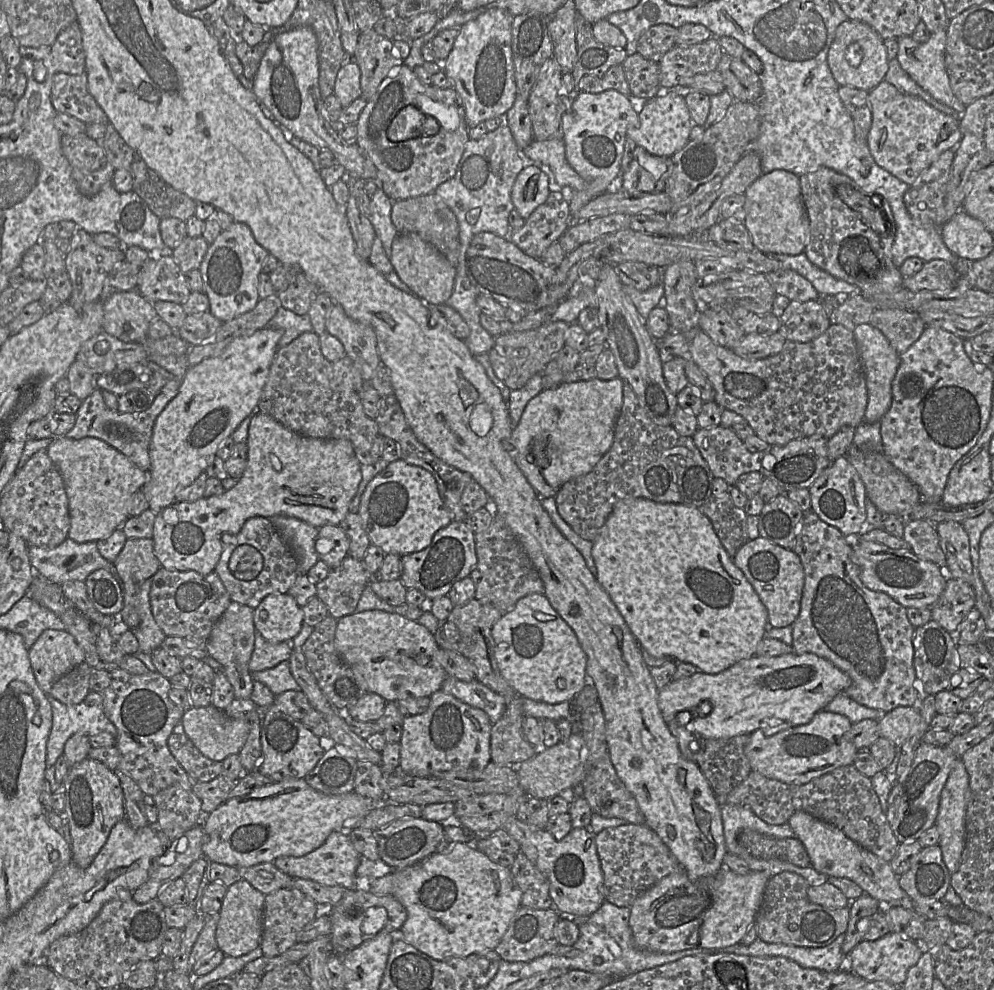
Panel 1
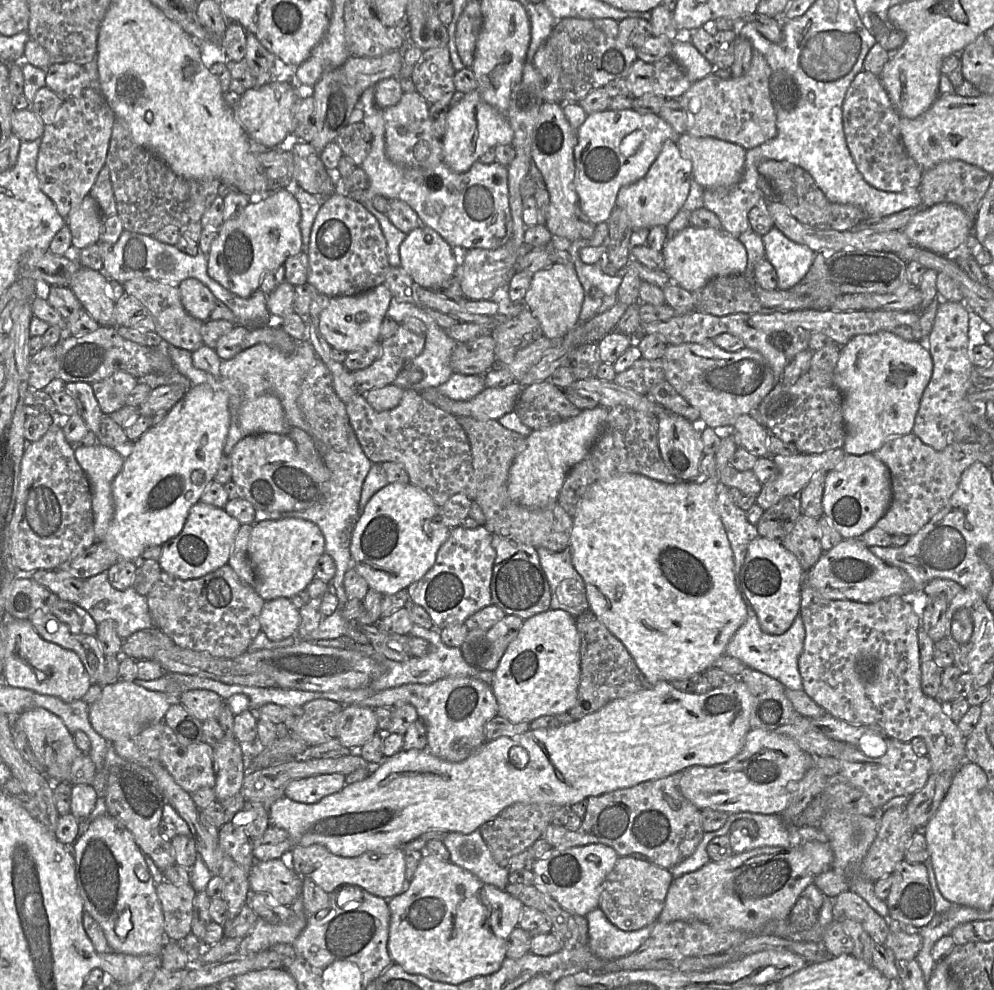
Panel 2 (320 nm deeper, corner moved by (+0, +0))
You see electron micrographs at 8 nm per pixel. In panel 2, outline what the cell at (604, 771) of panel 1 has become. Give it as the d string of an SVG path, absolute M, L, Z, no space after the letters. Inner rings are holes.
M677 772L630 788L591 796L586 799L586 814L577 830L570 831L563 826L549 824L542 838L553 849L604 844L612 847L619 857L642 857L661 868L670 870L694 853L705 834L701 810L681 792L682 774L683 772Z

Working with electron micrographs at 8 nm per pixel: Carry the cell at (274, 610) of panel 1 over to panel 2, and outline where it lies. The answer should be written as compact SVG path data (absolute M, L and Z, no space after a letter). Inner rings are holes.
M288 598L265 601L259 616L261 631L271 641L280 641L296 635L300 615Z

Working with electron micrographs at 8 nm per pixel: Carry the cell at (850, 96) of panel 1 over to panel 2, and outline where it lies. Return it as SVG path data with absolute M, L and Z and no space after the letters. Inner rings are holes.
M862 70L847 89L842 107L843 130L857 169L872 187L898 193L920 186L924 169L907 153L900 133L900 116L892 107L880 77Z

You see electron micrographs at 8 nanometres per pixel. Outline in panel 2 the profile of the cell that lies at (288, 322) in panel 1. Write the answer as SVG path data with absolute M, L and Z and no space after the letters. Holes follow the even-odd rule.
M298 342L293 354L283 354L266 344L259 343L242 350L234 358L222 361L217 377L216 391L224 391L228 397L230 427L223 448L223 455L229 455L235 444L246 435L239 425L239 409L245 400L251 400L264 394L277 396L282 404L285 418L291 427L298 427L310 434L310 426L305 422L297 405L300 385L308 371L317 362L317 354L310 342Z

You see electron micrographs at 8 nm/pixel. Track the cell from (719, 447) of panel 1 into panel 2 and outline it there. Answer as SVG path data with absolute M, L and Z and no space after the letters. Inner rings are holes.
M842 448L821 454L770 456L778 473L774 479L762 485L756 503L765 511L786 496L799 496L816 473L833 470L845 456Z

